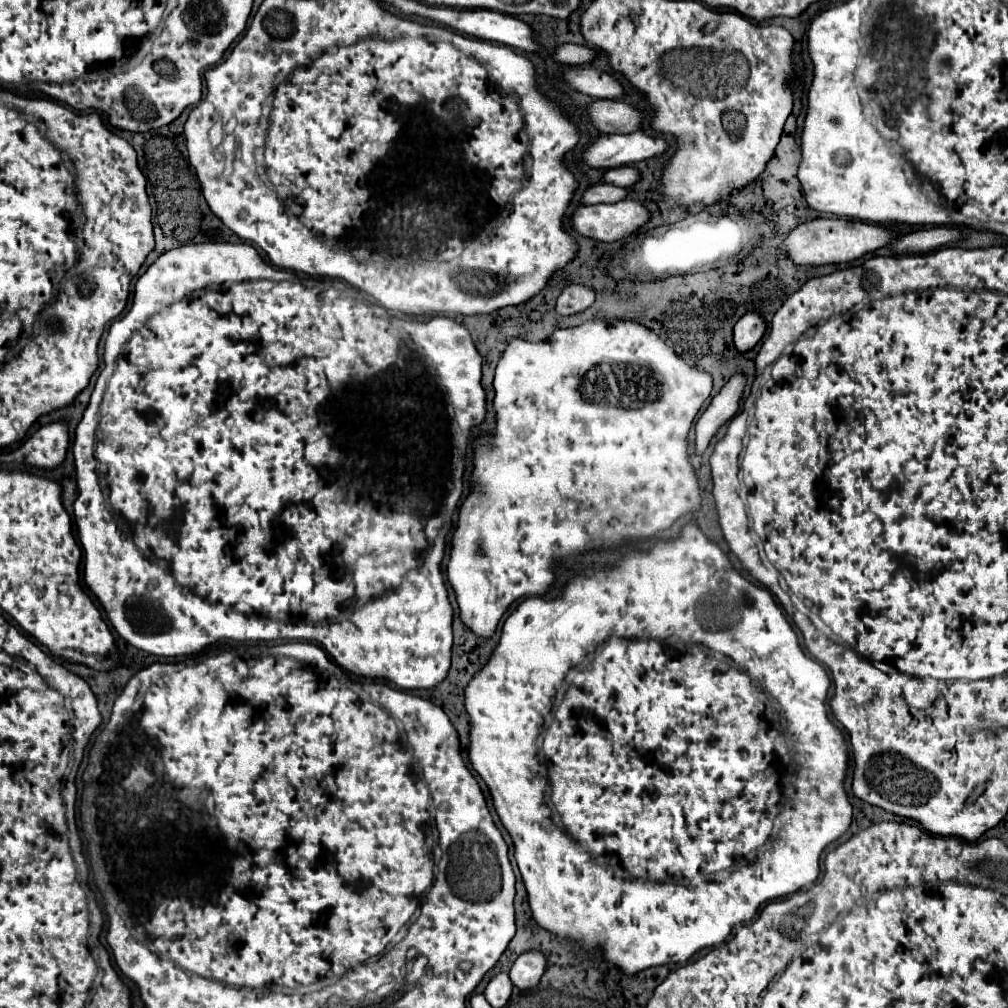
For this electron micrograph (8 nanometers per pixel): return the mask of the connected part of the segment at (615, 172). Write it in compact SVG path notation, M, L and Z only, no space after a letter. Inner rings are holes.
M617 167L605 173L605 181L611 185L619 185L619 187L631 187L639 179L641 179L641 173L635 167Z

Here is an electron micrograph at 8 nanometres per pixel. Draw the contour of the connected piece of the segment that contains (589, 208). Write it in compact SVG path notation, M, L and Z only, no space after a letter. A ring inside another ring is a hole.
M625 199L613 205L583 205L575 211L571 223L583 237L611 243L629 237L649 219L651 213L643 203Z

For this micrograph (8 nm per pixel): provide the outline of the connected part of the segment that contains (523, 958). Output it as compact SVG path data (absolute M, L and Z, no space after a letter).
M531 949L515 959L509 975L515 987L533 989L539 983L545 969L547 969L547 957L541 951Z

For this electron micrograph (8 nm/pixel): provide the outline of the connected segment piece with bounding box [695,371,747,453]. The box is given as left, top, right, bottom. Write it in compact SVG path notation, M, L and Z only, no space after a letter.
M737 371L719 391L719 395L715 395L709 403L709 407L701 413L697 425L695 425L695 447L699 453L703 453L711 441L711 437L717 433L717 429L729 421L731 417L735 417L737 409L739 409L739 401L743 397L743 389L745 389L745 373Z

